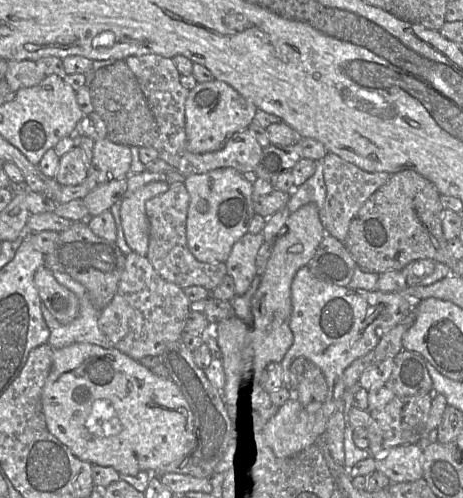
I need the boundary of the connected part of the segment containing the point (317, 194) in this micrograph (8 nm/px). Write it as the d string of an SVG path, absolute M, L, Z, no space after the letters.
M322 160L315 162L315 173L304 184L296 187L290 195L286 206L291 214L309 203L314 203L318 208L321 208L324 204L326 186L324 182L323 164Z

